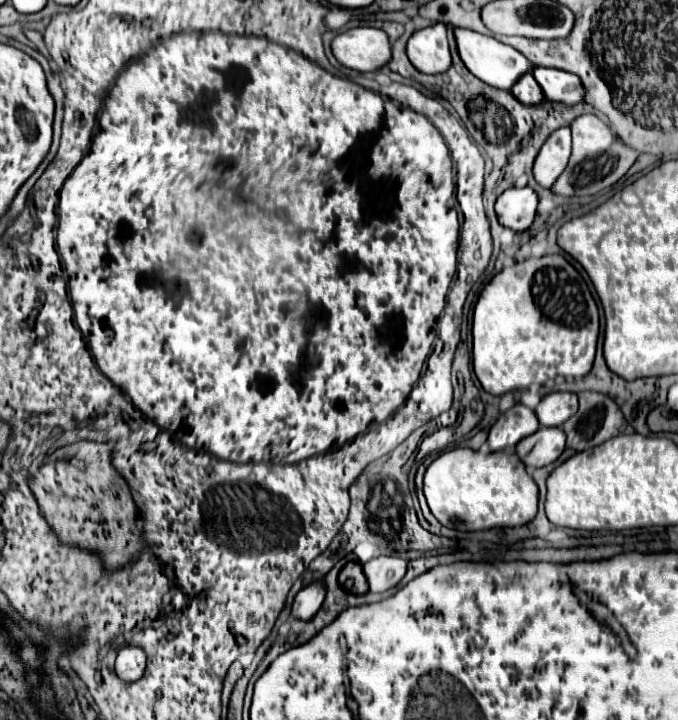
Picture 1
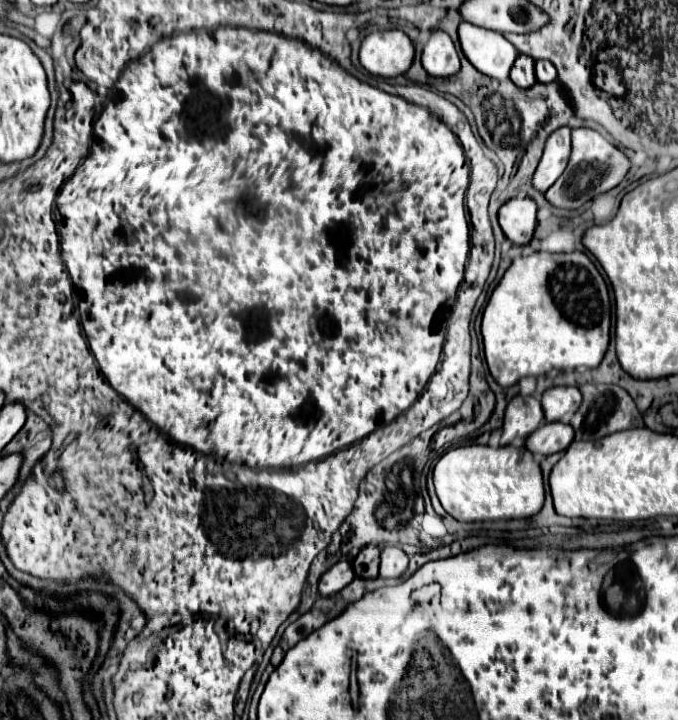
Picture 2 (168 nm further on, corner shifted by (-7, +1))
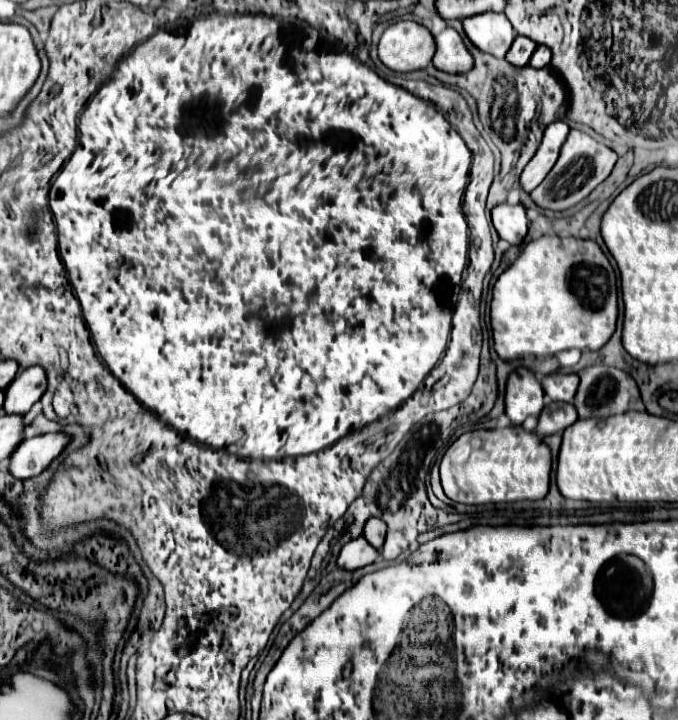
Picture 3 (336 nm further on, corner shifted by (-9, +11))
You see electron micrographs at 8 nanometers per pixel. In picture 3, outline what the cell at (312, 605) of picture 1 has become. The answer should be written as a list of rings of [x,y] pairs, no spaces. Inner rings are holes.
[[[357,538],[357,540],[351,540],[349,544],[343,546],[343,550],[337,558],[337,568],[357,570],[357,568],[371,564],[377,556],[379,556],[379,552],[375,548],[371,548],[365,538]]]

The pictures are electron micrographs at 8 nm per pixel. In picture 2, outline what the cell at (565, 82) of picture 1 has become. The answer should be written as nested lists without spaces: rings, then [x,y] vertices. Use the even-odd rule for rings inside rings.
[[[537,60],[535,62],[535,78],[537,82],[553,82],[557,78],[557,70],[549,60]]]

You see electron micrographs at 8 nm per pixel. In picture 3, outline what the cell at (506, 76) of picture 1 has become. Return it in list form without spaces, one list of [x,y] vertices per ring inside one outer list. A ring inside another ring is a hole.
[[[477,14],[471,18],[463,20],[463,30],[467,38],[481,50],[487,52],[495,58],[505,58],[509,52],[513,40],[515,40],[515,30],[511,28],[509,20],[505,14]]]

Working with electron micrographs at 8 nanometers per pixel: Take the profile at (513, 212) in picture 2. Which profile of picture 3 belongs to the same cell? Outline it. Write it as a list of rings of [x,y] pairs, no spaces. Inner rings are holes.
[[[503,202],[491,210],[491,216],[493,216],[493,226],[499,232],[499,238],[507,240],[509,244],[523,242],[529,228],[529,220],[527,220],[523,204]]]

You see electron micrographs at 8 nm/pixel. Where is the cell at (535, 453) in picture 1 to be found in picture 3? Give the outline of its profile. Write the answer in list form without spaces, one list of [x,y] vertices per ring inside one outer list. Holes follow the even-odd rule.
[[[547,404],[539,416],[535,434],[539,438],[561,434],[565,428],[577,422],[577,412],[573,404]]]

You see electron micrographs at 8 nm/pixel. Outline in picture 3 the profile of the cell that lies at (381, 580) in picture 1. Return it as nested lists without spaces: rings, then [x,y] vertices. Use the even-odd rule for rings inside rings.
[[[387,532],[387,540],[381,548],[381,556],[385,560],[395,560],[405,550],[407,550],[407,540],[403,538],[403,534],[401,532]]]

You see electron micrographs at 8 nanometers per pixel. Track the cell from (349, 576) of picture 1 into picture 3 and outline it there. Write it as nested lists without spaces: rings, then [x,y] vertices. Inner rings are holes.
[[[369,518],[367,524],[365,524],[363,536],[365,536],[365,540],[367,540],[375,550],[379,550],[379,548],[383,546],[383,542],[385,542],[385,532],[387,532],[387,526],[383,524],[383,520],[379,520],[379,518]]]

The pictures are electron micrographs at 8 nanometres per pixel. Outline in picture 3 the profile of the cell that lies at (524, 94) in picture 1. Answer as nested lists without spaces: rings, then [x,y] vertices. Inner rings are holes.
[[[517,36],[511,50],[507,52],[507,62],[513,64],[513,66],[527,66],[529,64],[529,58],[533,54],[533,50],[537,48],[537,44],[533,40],[527,40],[525,36]]]

